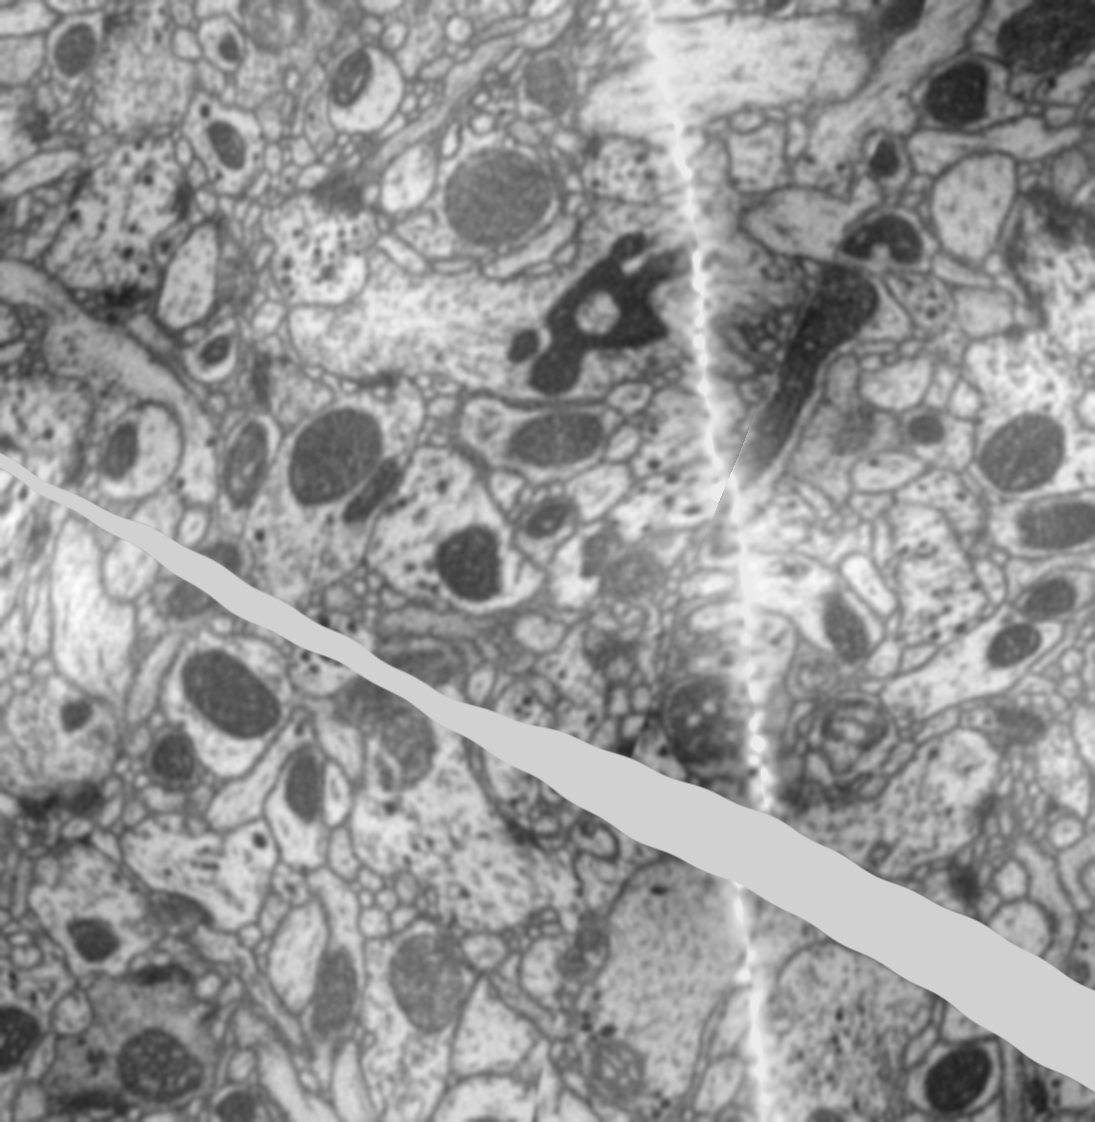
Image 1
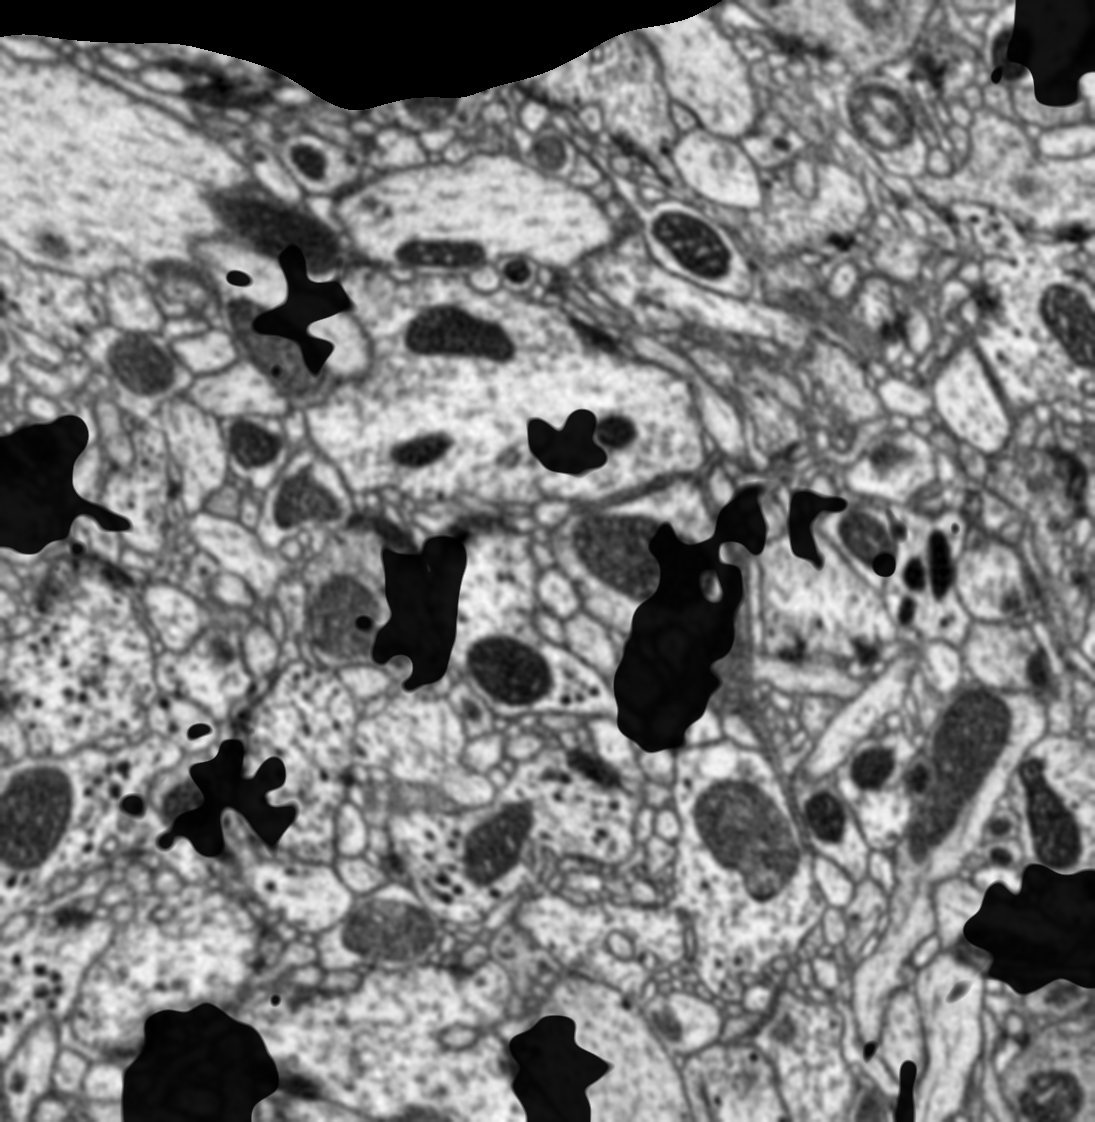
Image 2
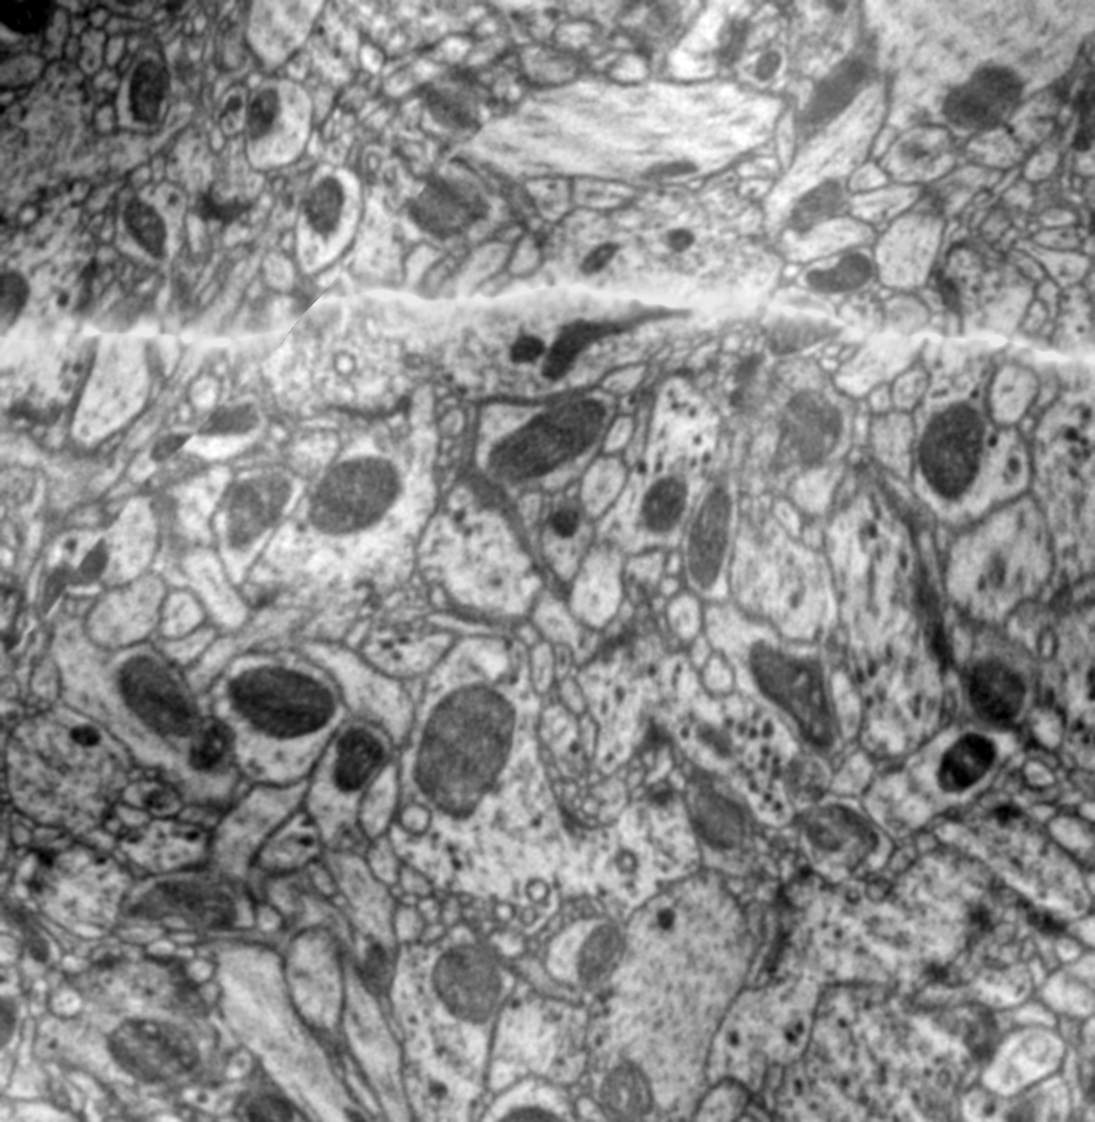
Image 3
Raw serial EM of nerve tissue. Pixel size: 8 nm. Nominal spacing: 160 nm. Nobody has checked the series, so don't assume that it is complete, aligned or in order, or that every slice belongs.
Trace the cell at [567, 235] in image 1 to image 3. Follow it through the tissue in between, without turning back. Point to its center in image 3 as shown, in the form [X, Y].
[488, 259]

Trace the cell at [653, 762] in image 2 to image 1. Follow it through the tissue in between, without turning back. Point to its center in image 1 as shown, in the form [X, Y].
[481, 683]

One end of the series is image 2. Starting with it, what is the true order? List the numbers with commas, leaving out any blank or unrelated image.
2, 3, 1

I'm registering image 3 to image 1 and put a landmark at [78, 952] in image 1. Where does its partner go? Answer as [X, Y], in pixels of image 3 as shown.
[69, 938]

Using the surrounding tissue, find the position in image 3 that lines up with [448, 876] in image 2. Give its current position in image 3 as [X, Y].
[774, 777]

